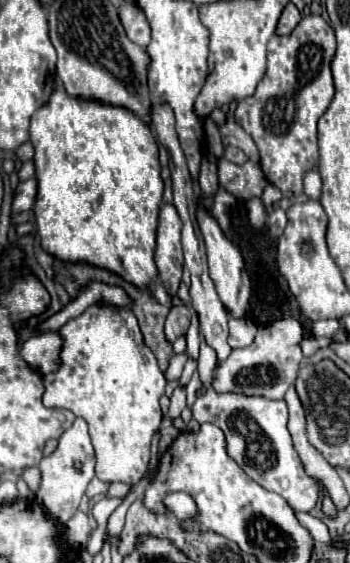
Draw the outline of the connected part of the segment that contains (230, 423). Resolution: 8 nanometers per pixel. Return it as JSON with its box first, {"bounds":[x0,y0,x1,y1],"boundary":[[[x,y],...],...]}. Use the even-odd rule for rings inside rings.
{"bounds":[191,342,319,512],"boundary":[[[201,342],[201,354],[197,360],[197,372],[201,384],[205,386],[205,394],[197,398],[191,412],[193,418],[203,424],[211,422],[219,426],[225,434],[227,456],[233,458],[249,478],[253,478],[259,486],[269,492],[283,496],[293,510],[311,512],[319,502],[319,486],[303,472],[303,464],[291,444],[291,436],[287,432],[287,404],[285,400],[267,400],[263,396],[245,396],[245,394],[219,394],[211,386],[213,368],[217,364],[215,350]]]}

